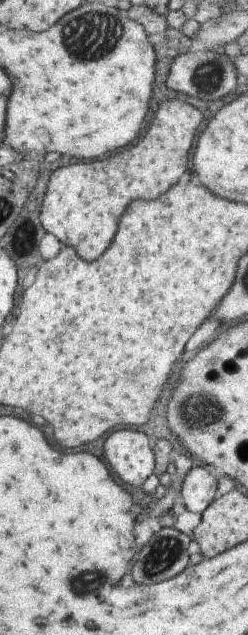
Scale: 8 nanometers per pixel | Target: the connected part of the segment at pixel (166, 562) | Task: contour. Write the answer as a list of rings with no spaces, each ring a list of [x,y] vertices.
[[[175,528],[157,531],[135,553],[130,574],[136,584],[156,584],[184,570],[188,565],[187,545],[190,538]]]

